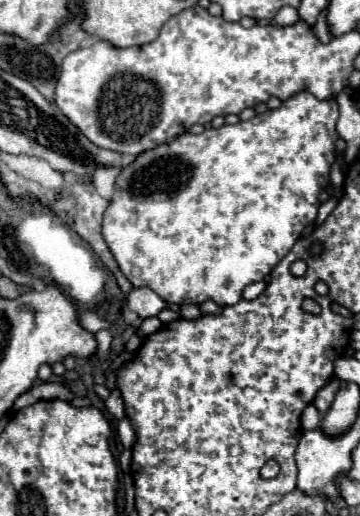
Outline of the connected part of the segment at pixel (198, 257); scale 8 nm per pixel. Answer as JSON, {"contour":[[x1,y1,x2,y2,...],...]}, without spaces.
{"contour":[[301,90,295,96,283,100,279,108,257,114,251,120,241,120,233,126,223,124,221,128,207,128,201,134,185,132,185,134,173,138,171,142,159,144,153,150,139,154,135,158,135,162,121,168,119,176,115,178,115,190,113,190,111,202,109,202,105,216,103,216,103,238,109,246,109,250,113,252,117,264,121,264,121,272,127,276,127,280,135,288,147,286,153,292,157,292,161,296,161,300,165,300,169,304,195,304,195,306,199,306,205,300,213,300,219,306,237,304,241,300,243,288,247,284,265,280,269,276,269,272,279,264,279,260,287,256,289,248,293,248,293,244,297,242,301,232,309,224,313,224,313,220,317,216,317,206,319,206,319,194,325,190,327,194,341,198,341,188,335,188,329,180,329,170,331,170,331,164,335,160,335,142,339,138,339,134,335,130,337,118,339,118,339,106,337,106,335,98,319,100,309,90]]}

